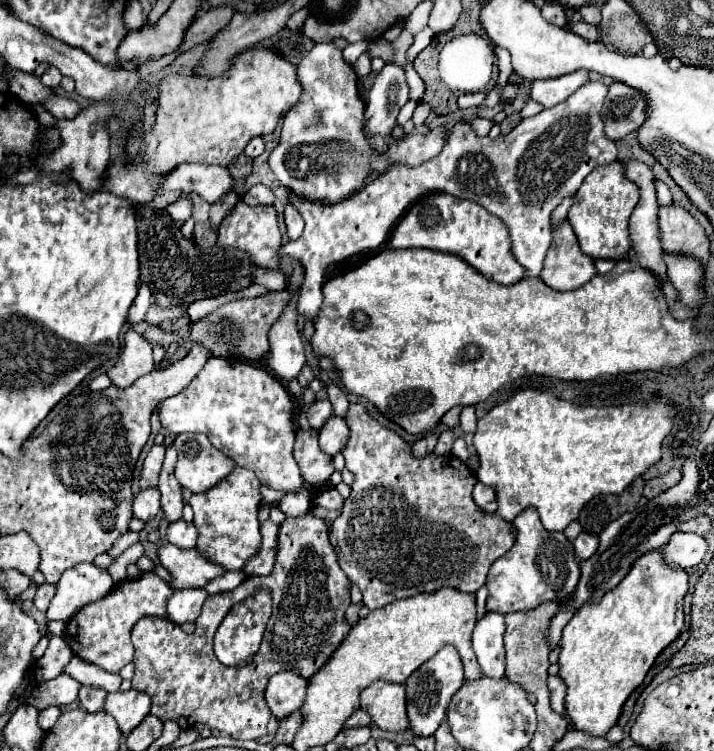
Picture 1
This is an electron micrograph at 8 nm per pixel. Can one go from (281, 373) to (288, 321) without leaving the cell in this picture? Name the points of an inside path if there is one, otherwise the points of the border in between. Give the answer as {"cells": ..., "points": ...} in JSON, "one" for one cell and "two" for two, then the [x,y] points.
{"cells":"one","points":[[282,347]]}

